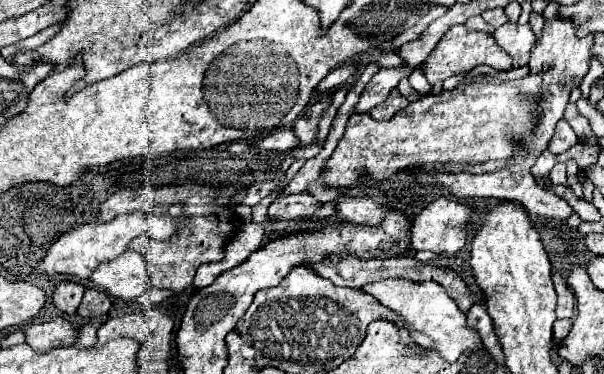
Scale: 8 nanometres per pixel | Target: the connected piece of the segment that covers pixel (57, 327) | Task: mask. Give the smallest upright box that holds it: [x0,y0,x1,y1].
[24,316,80,352]

